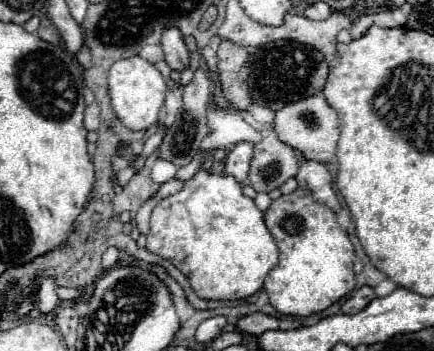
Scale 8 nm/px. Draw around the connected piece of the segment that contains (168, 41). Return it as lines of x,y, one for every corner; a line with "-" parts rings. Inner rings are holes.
169,28
163,32
161,46
165,50
165,62
169,68
173,68
177,72
183,72
189,68
189,50
177,28

